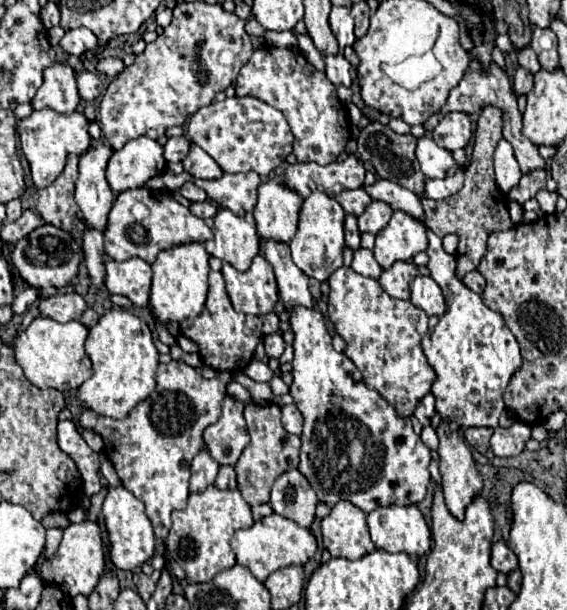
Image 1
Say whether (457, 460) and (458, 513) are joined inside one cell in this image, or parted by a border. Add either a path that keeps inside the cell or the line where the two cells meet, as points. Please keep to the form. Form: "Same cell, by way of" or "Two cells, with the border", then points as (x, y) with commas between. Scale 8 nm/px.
Same cell, by way of (450, 486)

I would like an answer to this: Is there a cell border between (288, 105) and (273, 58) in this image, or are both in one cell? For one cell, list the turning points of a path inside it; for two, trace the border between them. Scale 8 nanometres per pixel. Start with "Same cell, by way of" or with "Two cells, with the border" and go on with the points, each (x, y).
Same cell, by way of (273, 81)

